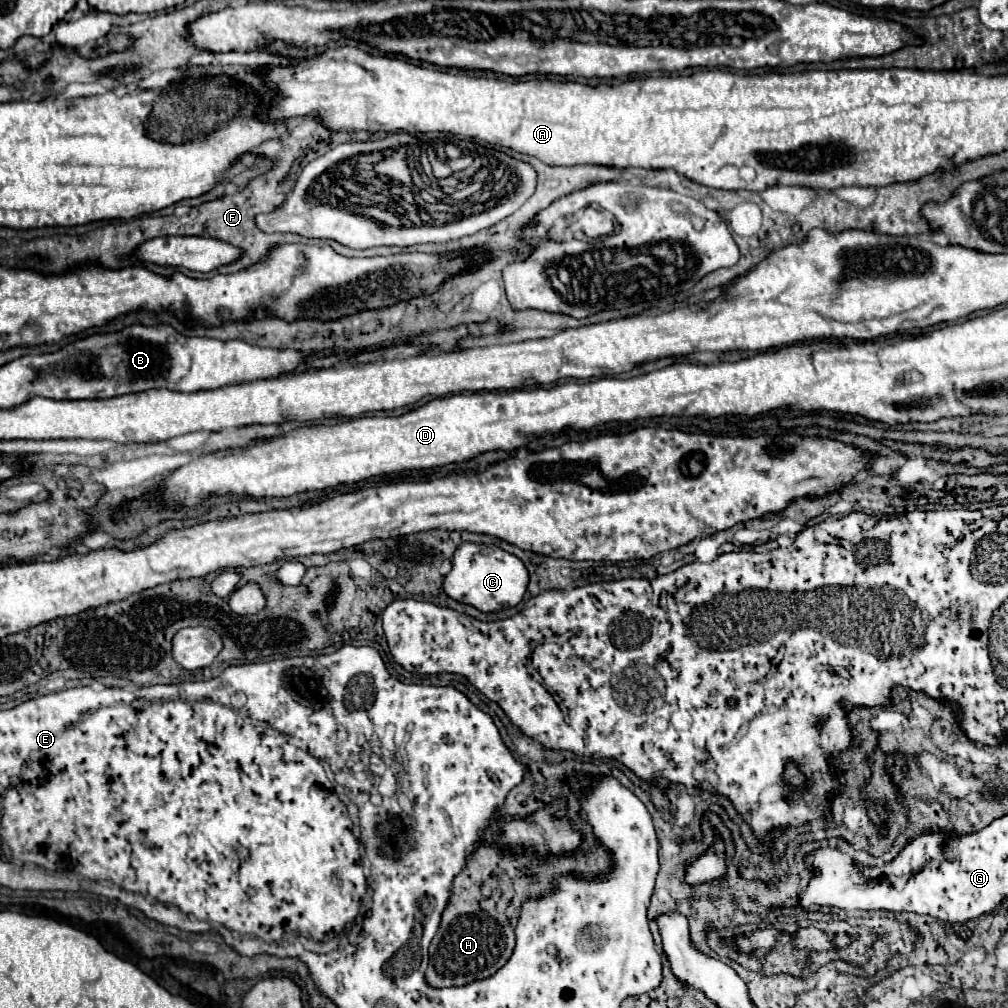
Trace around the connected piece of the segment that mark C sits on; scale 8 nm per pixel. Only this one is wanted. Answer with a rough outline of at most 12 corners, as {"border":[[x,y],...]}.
{"border":[[463,542],[443,590],[481,612],[517,606],[529,574],[495,544]]}

